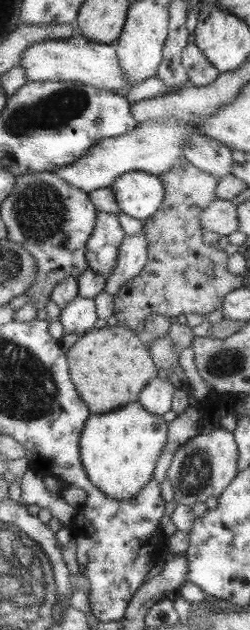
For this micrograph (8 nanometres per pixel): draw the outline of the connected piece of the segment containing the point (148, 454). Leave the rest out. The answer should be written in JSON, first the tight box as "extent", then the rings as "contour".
{"extent":[81,401,169,500],"contour":[[[140,401],[127,404],[114,412],[92,414],[81,440],[81,457],[93,484],[108,497],[118,500],[134,499],[153,480],[169,442],[169,424],[164,418],[150,413]]]}

